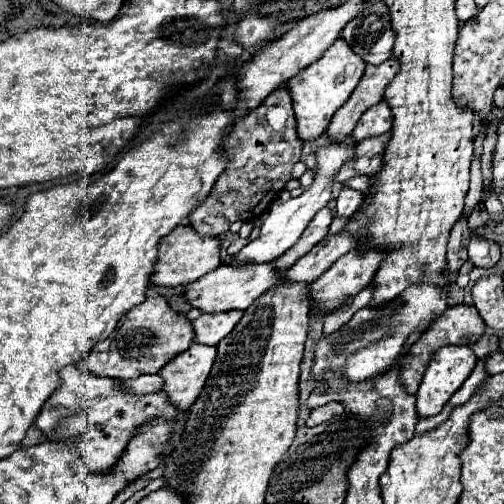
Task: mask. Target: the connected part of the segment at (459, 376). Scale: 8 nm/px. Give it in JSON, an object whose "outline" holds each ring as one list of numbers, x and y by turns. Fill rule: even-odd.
{"outline":[[469,346,439,348,433,354,423,382,417,390,417,414,421,418,439,414,447,400,469,378,475,362,477,356]]}

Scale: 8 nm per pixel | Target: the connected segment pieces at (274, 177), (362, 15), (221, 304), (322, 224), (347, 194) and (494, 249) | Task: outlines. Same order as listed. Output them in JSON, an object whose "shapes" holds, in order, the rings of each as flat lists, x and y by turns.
{"shapes":[[[287,86,277,88,275,92,271,92,263,104,259,104,257,108,249,110,245,116,241,116,231,134,225,140,225,150,229,152,229,166,225,168,225,172,217,178,211,194,207,196,205,202,201,202,197,206,197,210,189,216,191,218,191,226,201,234,201,236,219,236,223,232,229,230,229,226,235,220,253,220,257,216,261,216,273,202,273,198,283,190,283,184,287,180,291,180,291,168,295,162,299,162,301,158,301,138,297,136,295,130,295,114,291,108,291,94,287,90]],[[383,2,369,4,343,28,341,36,367,64,385,62,391,58,395,42,389,8]],[[275,262,271,264,243,264,243,266,231,266,221,264,217,270,205,274,197,282,185,286,185,296,191,302,191,306,199,308,201,312,225,312,225,310,247,310,255,298,259,298,265,290,269,290,275,284,285,282,283,274,275,272]],[[329,206,321,208,315,218,309,222,309,226,305,228,305,232,301,234,301,238,297,240,297,244,293,244,285,254,281,254,277,258,277,270,285,272,289,266,293,266,297,262,297,258,301,258,303,254,307,254,317,242,321,242,325,238,325,234,329,232,333,220,333,210]],[[343,186,343,190,339,192,339,196,335,200,335,212,339,216,349,218,349,216,353,216,361,208,361,204,363,204,363,194,353,190,353,188]],[[473,238,469,242,469,260,479,268,495,266,499,262,499,246,495,242,487,242,483,238,479,238,479,240]]]}

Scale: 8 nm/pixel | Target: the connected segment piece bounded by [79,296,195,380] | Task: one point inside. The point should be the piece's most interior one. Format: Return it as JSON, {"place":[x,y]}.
{"place":[147,337]}

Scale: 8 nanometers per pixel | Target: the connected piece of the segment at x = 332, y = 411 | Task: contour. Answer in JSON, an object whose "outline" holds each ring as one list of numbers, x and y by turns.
{"outline":[[329,402,329,404,325,404,325,406,315,408,315,410,309,414,307,426,317,426,317,424,321,424,321,422,325,422,325,420,337,416,337,414,343,414,343,412,345,412,345,408,343,408,341,402]]}

